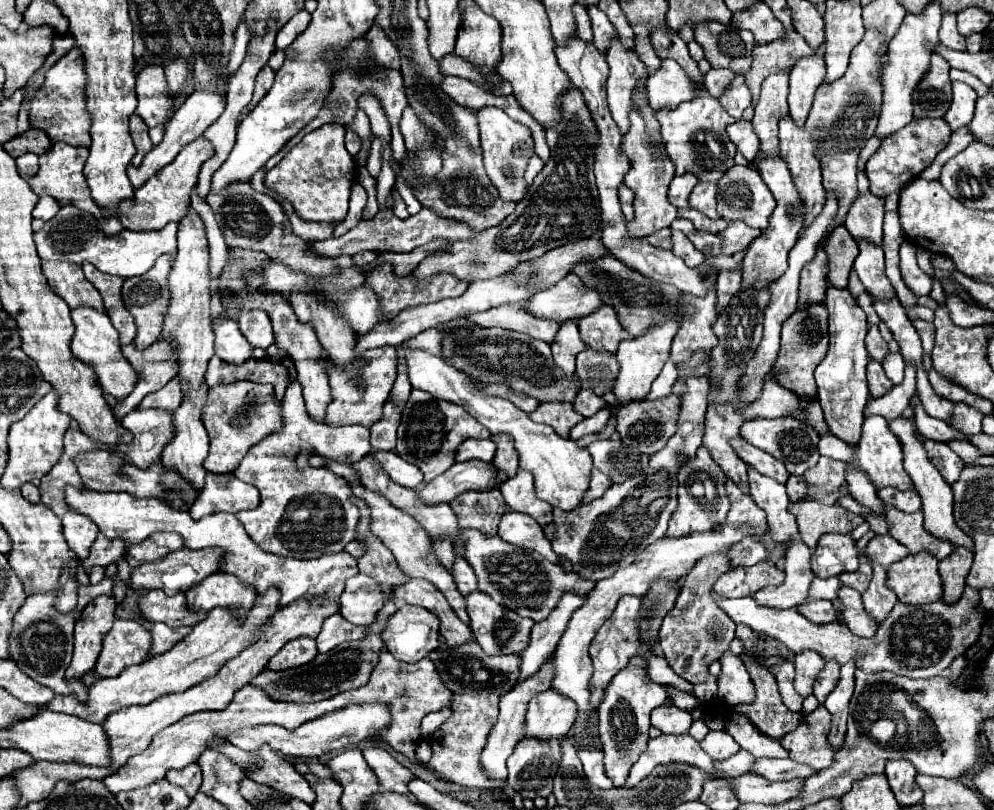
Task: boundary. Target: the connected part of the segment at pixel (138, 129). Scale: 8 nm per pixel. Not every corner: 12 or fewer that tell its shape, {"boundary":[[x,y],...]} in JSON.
{"boundary":[[136,114],[130,116],[136,156],[132,164],[140,166],[144,154],[152,150],[148,126]]}

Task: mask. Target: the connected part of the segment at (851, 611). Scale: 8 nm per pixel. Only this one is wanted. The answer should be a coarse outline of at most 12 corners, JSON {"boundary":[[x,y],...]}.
{"boundary":[[842,586],[846,626],[856,636],[872,638],[878,622],[864,610],[860,592]]}

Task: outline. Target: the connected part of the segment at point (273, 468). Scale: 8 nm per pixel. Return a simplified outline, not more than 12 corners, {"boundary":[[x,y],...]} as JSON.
{"boundary":[[288,384],[282,430],[234,470],[260,506],[236,518],[262,550],[310,560],[356,538],[348,484],[368,428],[312,422]]}

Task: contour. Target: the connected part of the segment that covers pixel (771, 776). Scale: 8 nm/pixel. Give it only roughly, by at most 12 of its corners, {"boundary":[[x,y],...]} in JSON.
{"boundary":[[758,758],[752,768],[768,780],[810,778],[816,770],[792,758]]}

